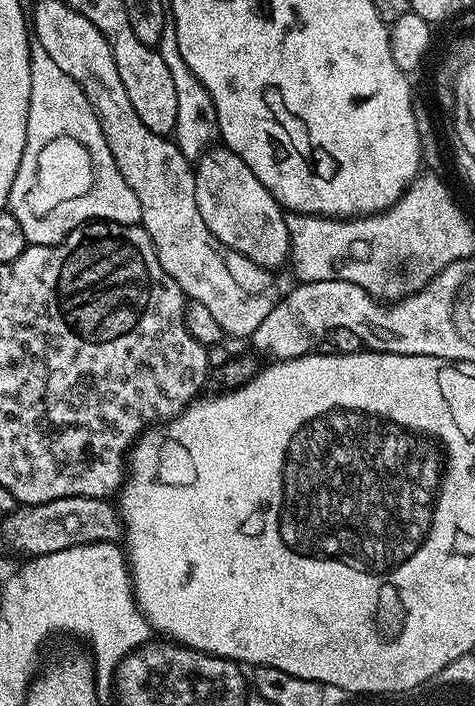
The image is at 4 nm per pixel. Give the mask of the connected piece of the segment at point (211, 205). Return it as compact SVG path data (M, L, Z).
M212 146L199 157L194 168L194 202L198 202L198 214L202 214L202 222L206 222L206 230L214 234L218 243L225 244L230 250L242 254L258 266L269 270L277 270L284 264L284 259L289 259L290 245L288 242L288 227L284 221L285 209L280 203L254 178L250 166L242 162L238 154L234 154L226 146Z

